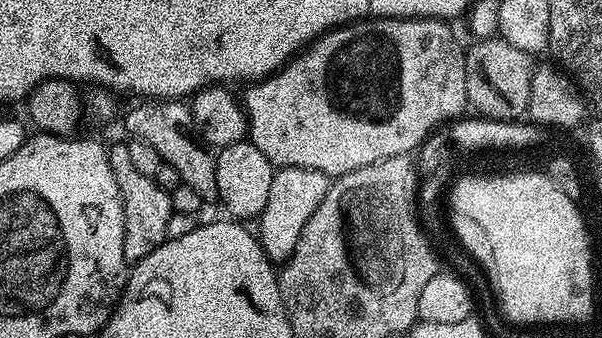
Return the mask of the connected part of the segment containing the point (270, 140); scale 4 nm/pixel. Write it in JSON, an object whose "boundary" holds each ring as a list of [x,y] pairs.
{"boundary":[[[396,16],[395,18],[370,18],[364,22],[342,24],[340,28],[332,28],[315,40],[310,40],[296,56],[283,65],[271,76],[248,85],[243,95],[243,107],[249,118],[248,143],[257,147],[263,158],[270,160],[277,168],[306,168],[319,170],[331,178],[347,174],[351,170],[359,170],[363,166],[371,166],[380,160],[392,156],[403,156],[421,147],[426,139],[442,126],[455,121],[466,111],[467,74],[465,73],[465,48],[457,41],[453,33],[452,23],[436,20],[430,16]]]}

